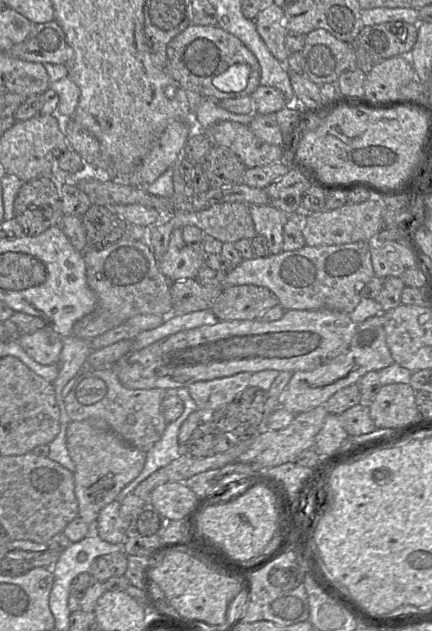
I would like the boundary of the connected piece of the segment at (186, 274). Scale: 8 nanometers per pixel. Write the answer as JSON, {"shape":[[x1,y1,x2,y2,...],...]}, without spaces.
{"shape":[[182,228,172,231,169,246,159,258,160,271,172,282,195,279,205,265,206,255,190,248,182,237]]}

